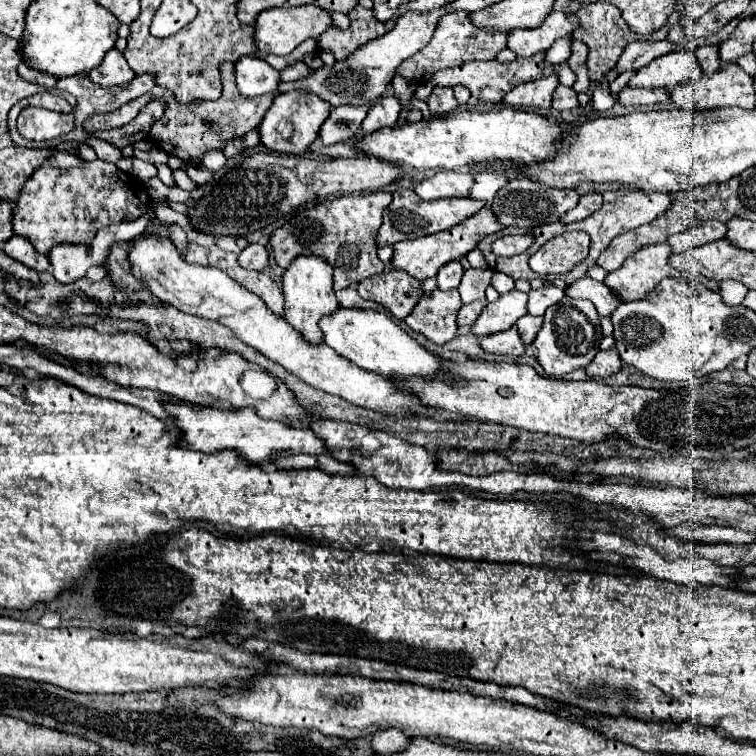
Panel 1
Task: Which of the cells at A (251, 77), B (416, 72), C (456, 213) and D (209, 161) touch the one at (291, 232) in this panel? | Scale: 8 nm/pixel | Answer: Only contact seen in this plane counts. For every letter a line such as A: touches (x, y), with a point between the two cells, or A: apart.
A: apart
B: apart
C: touches (381, 220)
D: apart

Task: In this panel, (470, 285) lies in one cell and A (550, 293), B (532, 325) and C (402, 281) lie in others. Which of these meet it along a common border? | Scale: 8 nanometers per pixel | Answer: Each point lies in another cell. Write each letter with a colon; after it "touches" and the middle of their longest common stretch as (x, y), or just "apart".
A: apart
B: apart
C: apart

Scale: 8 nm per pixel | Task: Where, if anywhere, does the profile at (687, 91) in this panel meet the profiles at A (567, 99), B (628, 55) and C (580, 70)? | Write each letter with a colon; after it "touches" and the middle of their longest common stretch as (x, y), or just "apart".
A: apart
B: apart
C: apart

